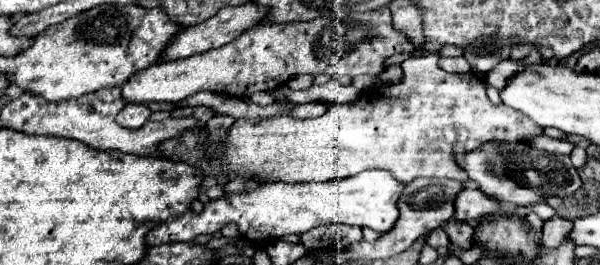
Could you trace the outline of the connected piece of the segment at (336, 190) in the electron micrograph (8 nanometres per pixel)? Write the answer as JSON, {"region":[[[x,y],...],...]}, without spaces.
{"region":[[[366,170],[350,178],[330,180],[330,182],[270,182],[246,190],[242,194],[228,194],[226,198],[212,200],[204,206],[202,214],[188,210],[186,214],[158,224],[148,236],[148,246],[158,246],[166,242],[192,242],[198,234],[214,234],[224,224],[236,222],[244,240],[266,242],[286,234],[302,234],[310,228],[324,224],[352,224],[360,228],[372,228],[380,234],[388,232],[398,220],[398,196],[404,184],[394,180],[386,170]]]}

